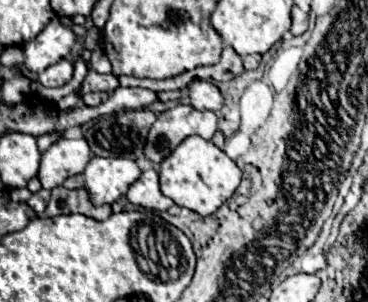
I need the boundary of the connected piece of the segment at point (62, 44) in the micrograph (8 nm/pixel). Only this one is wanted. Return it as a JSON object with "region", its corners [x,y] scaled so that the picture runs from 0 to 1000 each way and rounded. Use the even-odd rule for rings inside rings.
{"region":[[[152,60],[82,139],[60,152],[65,166],[65,219],[82,238],[114,238],[125,219],[179,192],[201,146],[201,113],[190,93],[174,93]]]}

